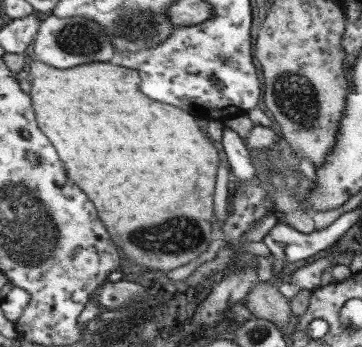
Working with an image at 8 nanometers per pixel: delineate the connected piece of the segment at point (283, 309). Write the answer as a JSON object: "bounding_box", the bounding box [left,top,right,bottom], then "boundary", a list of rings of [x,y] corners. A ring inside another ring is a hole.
{"bounding_box":[242,281,292,331],"boundary":[[[257,281],[242,301],[256,318],[274,322],[279,331],[287,329],[292,313],[289,299],[279,293],[278,283]]]}

